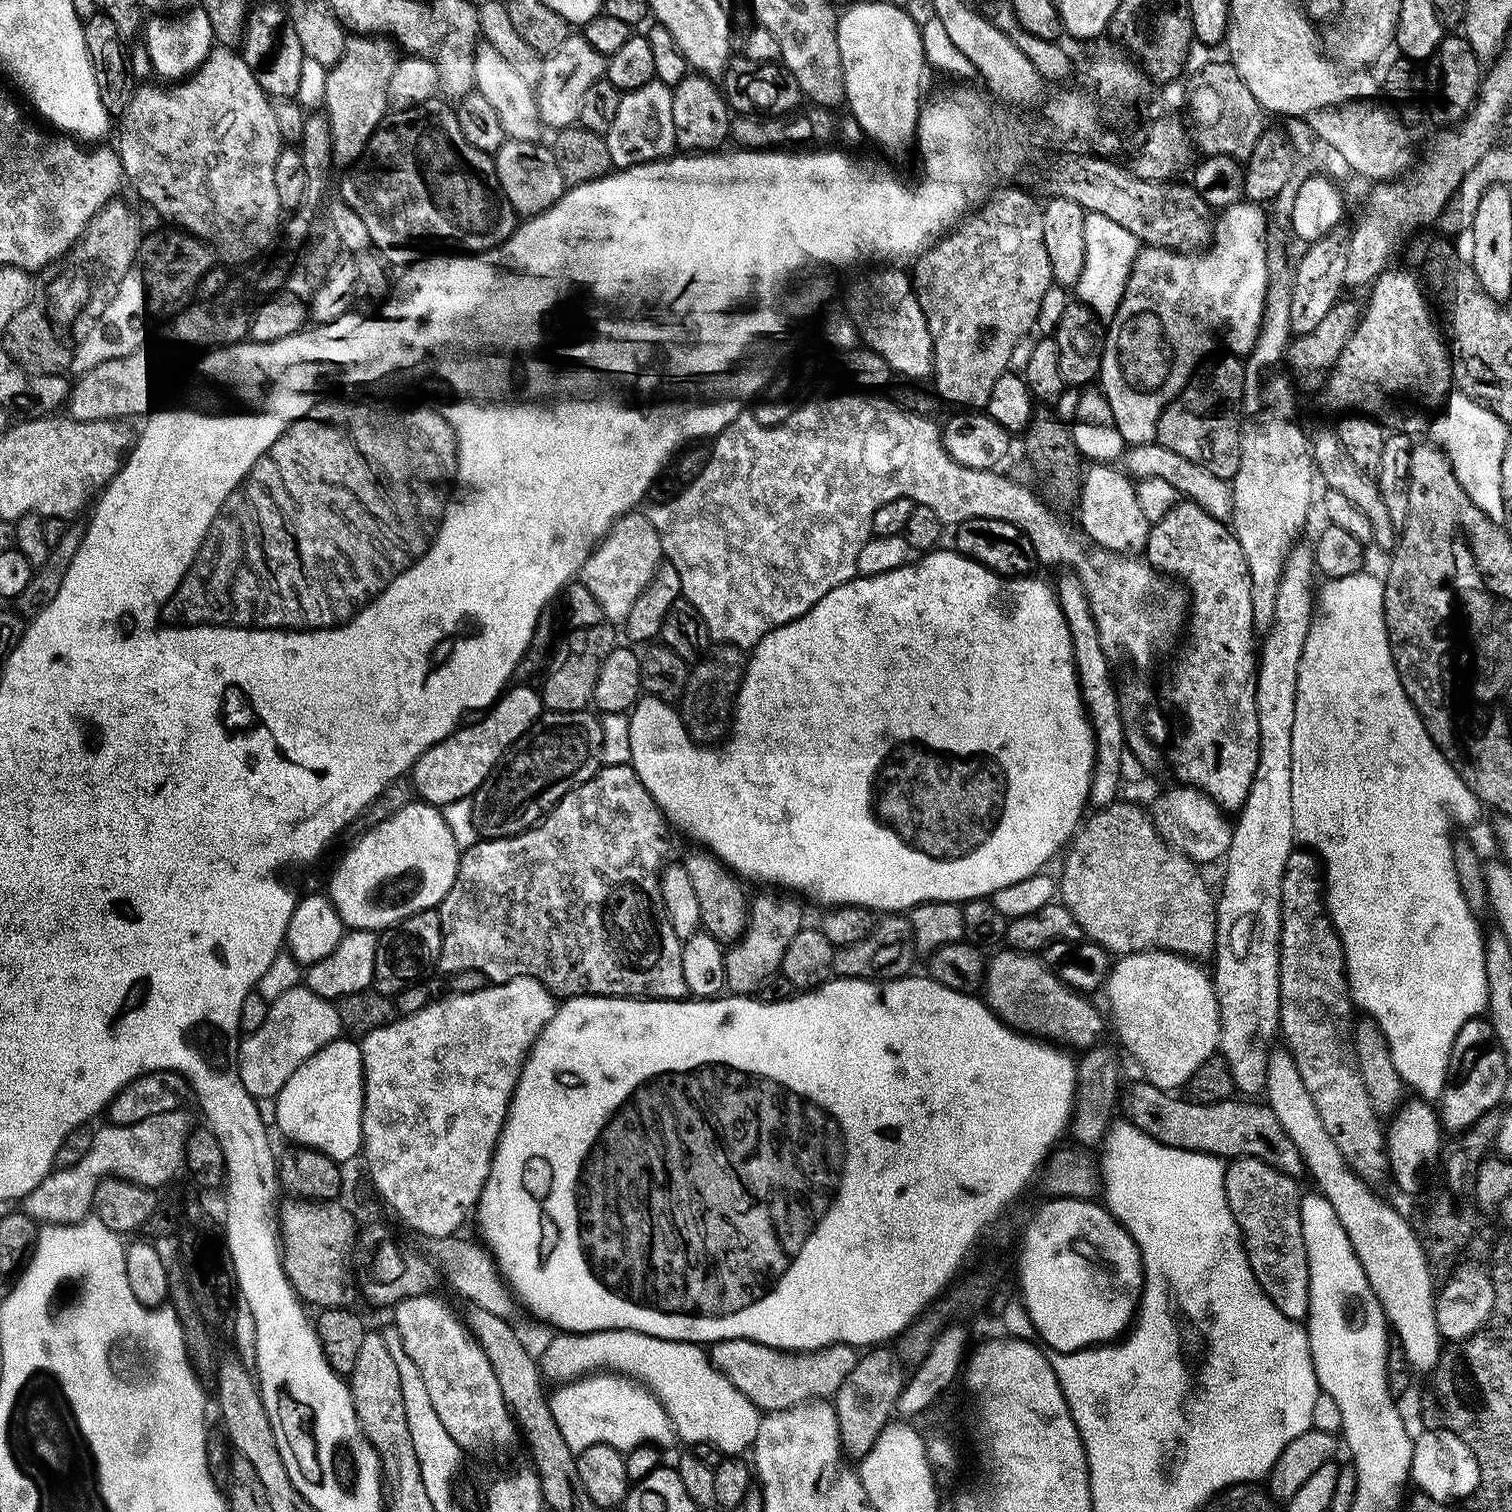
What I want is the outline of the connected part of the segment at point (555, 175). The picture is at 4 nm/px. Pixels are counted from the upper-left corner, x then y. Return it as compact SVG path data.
M508 138L494 153L494 159L495 174L502 186L502 194L506 194L510 206L514 206L517 217L537 216L550 210L550 206L554 206L554 202L558 202L566 191L562 170L558 170L558 162L547 143Z

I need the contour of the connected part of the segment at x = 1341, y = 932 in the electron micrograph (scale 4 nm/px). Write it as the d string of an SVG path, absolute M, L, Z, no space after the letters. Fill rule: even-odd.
M1365 570L1358 574L1352 574L1349 577L1325 581L1322 594L1318 596L1318 606L1322 608L1323 614L1320 613L1313 619L1312 626L1306 638L1304 653L1301 656L1301 664L1298 666L1297 676L1297 705L1294 706L1294 728L1293 728L1293 756L1292 756L1292 773L1291 773L1291 797L1293 798L1293 830L1295 832L1295 843L1303 846L1305 849L1311 850L1320 857L1324 870L1324 902L1328 906L1328 916L1332 919L1332 924L1336 927L1336 932L1340 936L1340 941L1344 947L1344 967L1348 970L1348 986L1352 993L1352 999L1355 1007L1360 1008L1361 1013L1367 1014L1371 1019L1376 1021L1376 1024L1382 1030L1382 1034L1388 1043L1390 1054L1394 1058L1394 1066L1398 1070L1401 1080L1409 1089L1417 1088L1419 1095L1429 1102L1439 1101L1441 1094L1444 1092L1444 1079L1448 1076L1448 1057L1452 1054L1452 1043L1458 1034L1458 1030L1462 1030L1462 1026L1468 1020L1477 1019L1488 1007L1488 982L1486 980L1486 962L1484 961L1484 941L1485 937L1480 936L1480 928L1476 925L1477 917L1468 908L1466 898L1460 889L1458 882L1458 874L1456 873L1455 858L1452 853L1454 843L1453 837L1448 837L1448 831L1452 828L1452 820L1448 817L1448 812L1452 812L1452 816L1460 824L1472 824L1480 816L1480 808L1482 809L1482 801L1476 797L1470 790L1470 786L1466 786L1463 778L1456 773L1456 768L1452 764L1451 759L1445 753L1441 752L1440 745L1436 743L1433 733L1428 733L1428 728L1424 725L1424 720L1419 716L1417 705L1410 699L1409 689L1402 686L1400 675L1396 669L1396 663L1392 657L1390 650L1390 642L1388 641L1388 631L1386 630L1386 618L1384 610L1384 583L1383 579L1378 575L1370 574L1371 571Z

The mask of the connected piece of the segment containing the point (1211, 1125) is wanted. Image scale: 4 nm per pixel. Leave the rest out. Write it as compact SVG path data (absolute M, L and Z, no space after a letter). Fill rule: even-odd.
M1137 1078L1128 1089L1122 1092L1123 1115L1129 1124L1138 1126L1150 1138L1171 1148L1181 1148L1191 1152L1205 1152L1221 1158L1249 1156L1268 1163L1286 1175L1300 1178L1305 1175L1304 1158L1298 1152L1290 1134L1282 1128L1274 1110L1267 1103L1251 1104L1248 1098L1229 1098L1215 1102L1183 1100L1180 1094L1149 1084Z

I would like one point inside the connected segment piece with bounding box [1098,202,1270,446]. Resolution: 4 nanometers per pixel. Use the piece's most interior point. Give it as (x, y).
(1177, 306)

